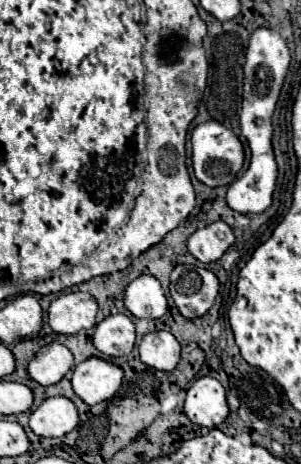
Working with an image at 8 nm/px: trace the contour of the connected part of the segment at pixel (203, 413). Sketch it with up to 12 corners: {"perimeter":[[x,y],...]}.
{"perimeter":[[197,379],[185,415],[213,429],[229,415],[223,385]]}

